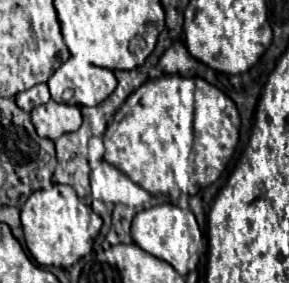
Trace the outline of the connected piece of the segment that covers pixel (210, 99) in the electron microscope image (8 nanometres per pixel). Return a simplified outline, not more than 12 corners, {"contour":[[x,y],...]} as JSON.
{"contour":[[196,78],[142,84],[104,160],[146,192],[194,196],[234,154],[238,110]]}

